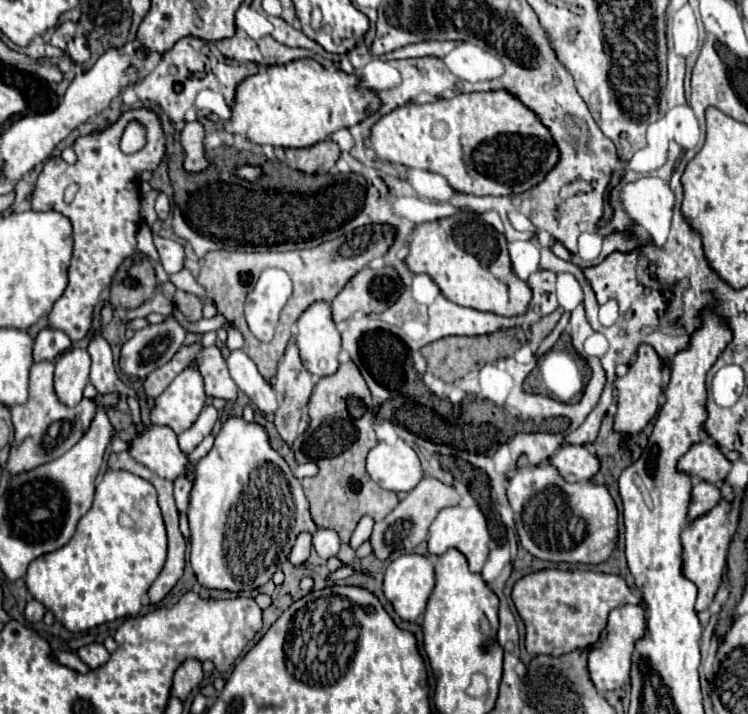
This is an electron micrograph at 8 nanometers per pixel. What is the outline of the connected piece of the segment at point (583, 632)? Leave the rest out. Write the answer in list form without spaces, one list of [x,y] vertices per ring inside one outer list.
[[[542,569],[516,581],[512,601],[526,625],[526,651],[532,655],[560,657],[578,647],[590,647],[596,643],[600,631],[606,627],[612,609],[626,603],[644,607],[644,599],[634,593],[626,581],[618,575],[594,573],[594,571],[562,571]]]

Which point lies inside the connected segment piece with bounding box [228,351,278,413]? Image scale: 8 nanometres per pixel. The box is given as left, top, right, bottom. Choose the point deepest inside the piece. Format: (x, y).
(246, 376)

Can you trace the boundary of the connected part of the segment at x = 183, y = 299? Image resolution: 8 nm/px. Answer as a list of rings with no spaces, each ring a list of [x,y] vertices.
[[[176,291],[174,305],[180,313],[186,313],[186,317],[202,317],[202,303],[196,295],[186,291]]]

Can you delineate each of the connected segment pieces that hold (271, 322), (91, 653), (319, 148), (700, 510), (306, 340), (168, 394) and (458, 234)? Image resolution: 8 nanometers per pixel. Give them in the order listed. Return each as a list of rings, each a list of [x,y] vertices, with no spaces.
[[[270,267],[262,271],[258,283],[246,299],[246,321],[258,339],[272,339],[280,311],[292,293],[292,281],[286,271]]]
[[[90,643],[90,645],[84,645],[78,649],[78,655],[80,659],[90,667],[90,669],[96,669],[100,665],[104,665],[110,657],[110,653],[106,651],[106,647],[102,643]]]
[[[320,141],[304,149],[276,147],[274,153],[282,163],[302,173],[328,173],[340,157],[340,147],[334,141]]]
[[[694,479],[692,483],[692,501],[688,515],[690,519],[696,519],[710,511],[720,501],[720,489],[714,483],[708,483],[704,479]]]
[[[316,301],[302,313],[296,327],[296,343],[302,363],[312,375],[324,377],[336,373],[342,337],[332,319],[330,303]]]
[[[184,369],[166,391],[154,399],[150,421],[172,427],[176,435],[190,429],[206,405],[204,381],[196,369]]]
[[[464,213],[436,223],[416,225],[406,265],[412,273],[432,275],[442,295],[462,307],[490,311],[502,317],[516,317],[524,315],[532,301],[530,285],[512,269],[506,237],[484,221]]]

